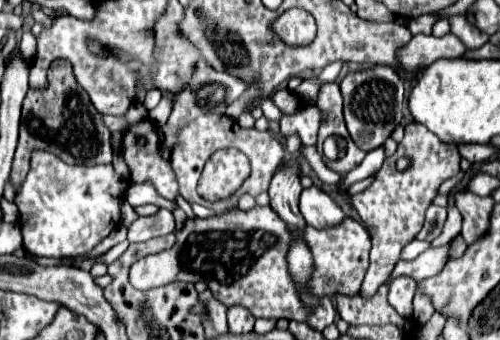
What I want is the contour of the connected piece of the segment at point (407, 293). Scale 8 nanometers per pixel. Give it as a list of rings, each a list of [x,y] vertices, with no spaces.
[[[398,277],[390,283],[388,303],[402,315],[412,317],[412,299],[416,293],[416,281],[410,277]]]

